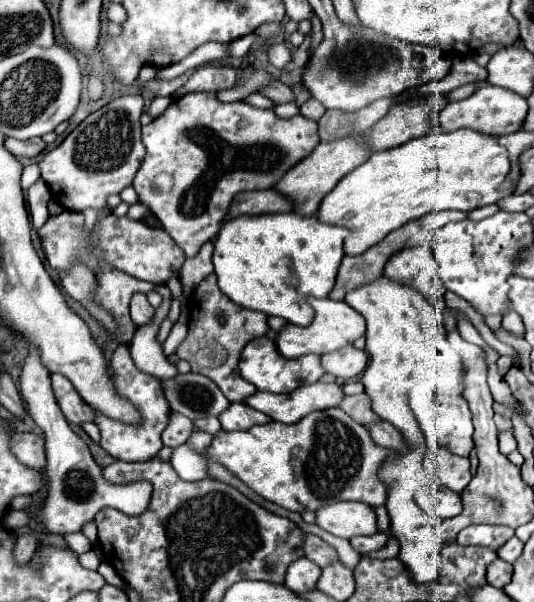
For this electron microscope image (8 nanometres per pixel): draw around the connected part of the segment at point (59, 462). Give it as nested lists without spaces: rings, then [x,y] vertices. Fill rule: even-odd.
[[[32,350],[26,358],[20,376],[22,398],[26,400],[26,408],[34,422],[44,430],[46,436],[46,468],[44,468],[44,482],[46,482],[46,498],[40,506],[32,506],[30,512],[46,534],[74,534],[82,532],[82,526],[102,510],[102,508],[116,508],[124,514],[138,516],[146,512],[150,506],[150,482],[130,482],[130,484],[112,484],[102,476],[102,468],[94,462],[86,442],[72,432],[68,426],[50,386],[50,372],[42,366],[38,352]]]

